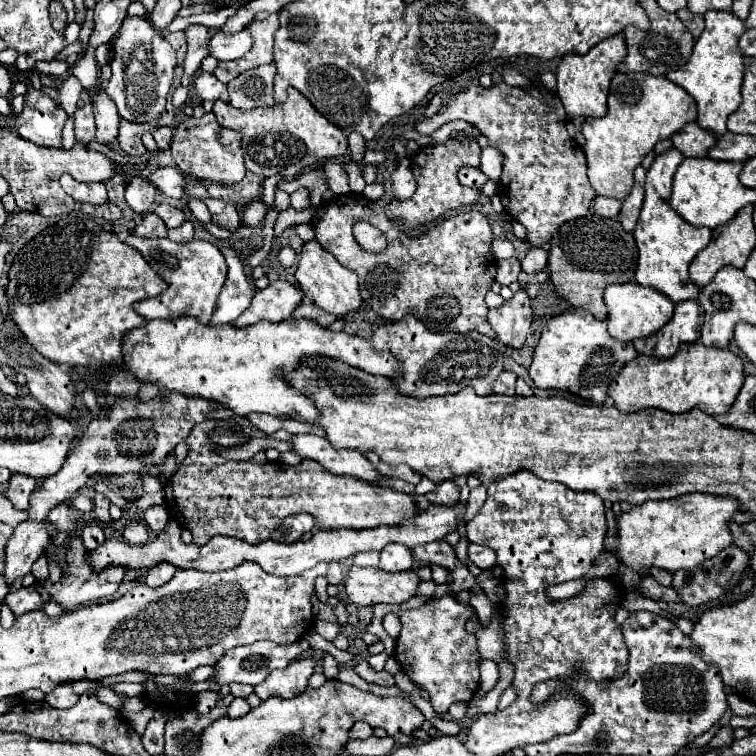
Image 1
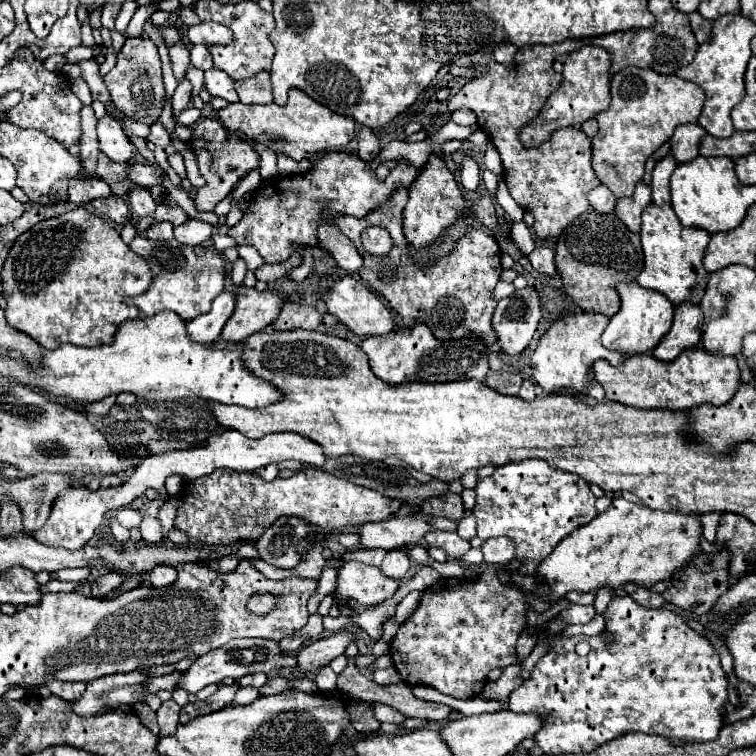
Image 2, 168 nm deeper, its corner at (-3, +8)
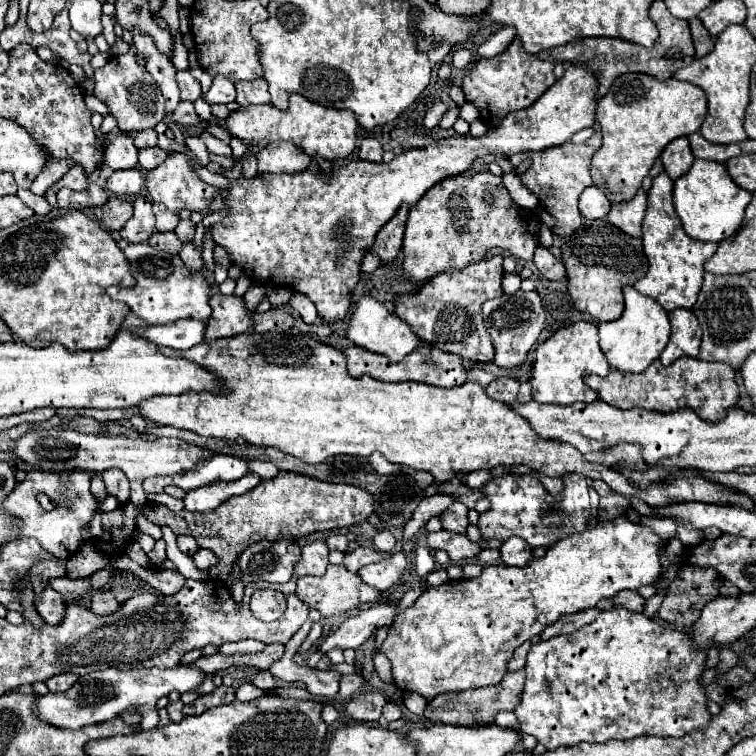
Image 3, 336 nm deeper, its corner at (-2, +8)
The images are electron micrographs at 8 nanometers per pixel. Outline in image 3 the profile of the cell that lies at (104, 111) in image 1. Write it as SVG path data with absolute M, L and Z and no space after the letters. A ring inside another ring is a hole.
M118 135L104 149L104 163L114 169L134 169L138 165L138 149L134 149L134 141L130 135Z

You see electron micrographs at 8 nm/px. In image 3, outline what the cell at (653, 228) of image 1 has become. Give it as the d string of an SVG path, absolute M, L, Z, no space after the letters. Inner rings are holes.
M662 173L654 179L652 189L648 193L648 211L644 217L644 253L648 257L648 273L640 281L634 283L634 289L652 297L656 303L660 303L666 311L674 309L692 309L696 303L698 291L702 287L702 275L704 275L704 263L710 259L716 251L716 243L704 243L694 241L688 237L682 229L682 221L676 215L674 203L672 203L672 179Z

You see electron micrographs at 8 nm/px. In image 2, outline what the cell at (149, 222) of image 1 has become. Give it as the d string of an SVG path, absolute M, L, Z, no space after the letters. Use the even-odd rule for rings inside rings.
M167 221L153 223L153 225L147 229L147 237L149 237L149 239L159 239L159 241L171 241L171 239L173 239L173 225L167 223Z

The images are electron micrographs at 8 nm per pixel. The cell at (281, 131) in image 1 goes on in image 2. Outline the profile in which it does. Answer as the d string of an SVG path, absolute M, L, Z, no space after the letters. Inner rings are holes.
M291 89L289 101L283 107L277 103L267 103L267 105L229 103L217 115L231 133L239 131L247 141L261 143L261 145L273 149L277 155L283 153L295 161L301 161L301 159L317 155L317 153L337 151L355 137L353 119L333 113L325 105L313 101L301 89Z

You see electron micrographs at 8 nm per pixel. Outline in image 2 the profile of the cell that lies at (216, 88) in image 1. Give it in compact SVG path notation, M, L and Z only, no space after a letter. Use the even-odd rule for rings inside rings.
M215 67L209 69L209 71L205 71L205 85L207 85L209 95L223 97L229 103L237 101L237 93L233 89L233 79L227 73L223 73L223 71L215 69Z

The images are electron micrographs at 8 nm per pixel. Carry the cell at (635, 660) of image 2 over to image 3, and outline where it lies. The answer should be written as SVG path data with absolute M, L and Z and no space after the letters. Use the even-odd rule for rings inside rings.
M610 609L610 611L602 611L594 623L570 633L570 635L562 635L562 637L552 637L548 641L540 641L536 645L532 645L530 653L528 653L528 661L526 661L526 687L522 693L522 701L518 705L518 709L514 711L518 721L520 721L520 729L522 733L528 733L532 737L536 737L538 743L542 743L546 749L558 749L558 747L572 747L580 741L586 743L606 743L610 739L634 739L640 735L658 735L658 737L682 737L684 733L690 733L692 729L698 729L702 725L710 723L710 713L706 709L706 693L704 687L700 687L698 679L704 671L704 661L706 661L706 651L694 651L690 645L690 635L682 633L682 631L672 631L672 629L664 629L662 625L658 625L654 619L648 619L644 613L630 613L628 609Z

